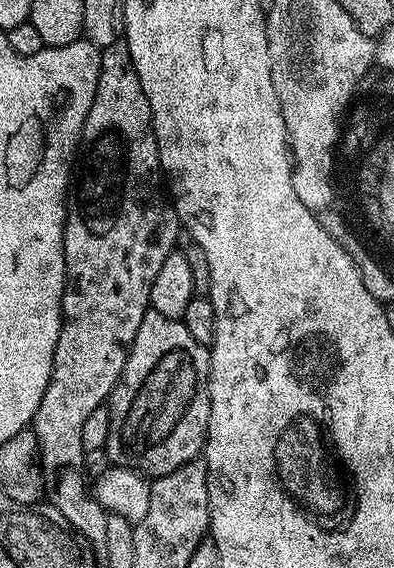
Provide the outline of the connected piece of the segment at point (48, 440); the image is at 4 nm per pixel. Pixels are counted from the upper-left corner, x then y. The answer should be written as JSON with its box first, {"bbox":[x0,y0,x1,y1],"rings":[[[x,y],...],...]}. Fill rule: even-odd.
{"bbox":[31,39,179,547],"rings":[[[122,39],[101,49],[99,83],[95,91],[95,99],[91,103],[91,111],[87,115],[85,126],[81,132],[79,152],[75,157],[75,188],[72,190],[71,200],[68,202],[65,215],[65,272],[68,281],[65,286],[65,294],[61,300],[59,343],[55,347],[53,370],[51,371],[51,379],[47,383],[47,391],[43,395],[43,403],[39,403],[39,411],[33,416],[33,424],[31,426],[34,435],[37,436],[37,443],[41,450],[41,473],[45,476],[48,500],[61,512],[63,519],[67,519],[67,523],[71,523],[73,530],[93,547],[104,546],[107,539],[107,519],[109,514],[106,513],[104,507],[99,503],[99,499],[93,494],[91,473],[89,477],[88,471],[85,470],[87,454],[83,447],[83,423],[87,423],[87,415],[91,415],[91,411],[95,411],[95,407],[108,402],[109,394],[116,387],[123,367],[127,363],[129,349],[133,346],[133,340],[139,331],[139,323],[143,323],[143,315],[148,313],[151,308],[149,304],[151,283],[155,279],[155,275],[159,275],[159,267],[163,267],[163,259],[167,259],[167,255],[174,252],[178,236],[179,222],[177,220],[177,211],[173,208],[170,198],[163,192],[163,174],[155,131],[153,130],[151,107],[147,103],[147,95],[143,95],[143,87],[139,83],[139,75],[135,75],[135,67],[131,63],[131,55],[129,54],[127,43]]]}

